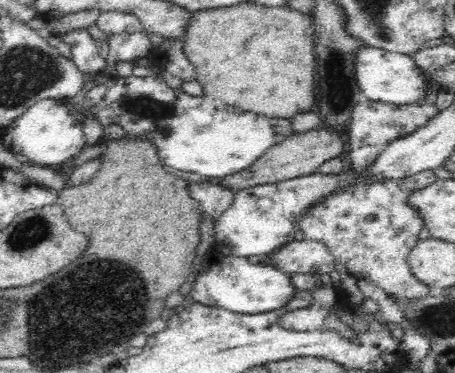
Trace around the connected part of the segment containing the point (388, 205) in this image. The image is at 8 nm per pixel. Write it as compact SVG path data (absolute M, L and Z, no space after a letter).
M423 170L397 180L375 181L363 177L308 209L298 218L297 229L304 232L304 239L325 244L336 262L345 266L356 279L371 280L394 300L422 298L433 289L412 275L407 257L420 240L423 215L407 205L407 198L436 180L433 170Z

